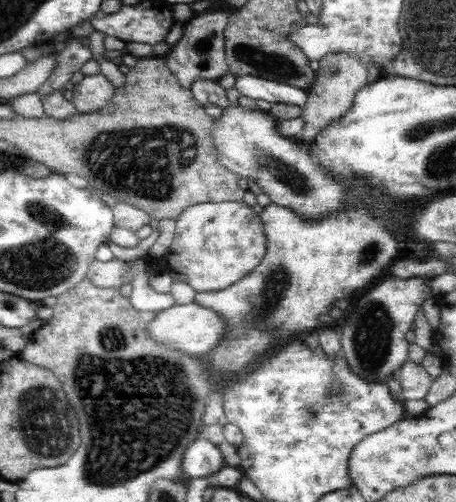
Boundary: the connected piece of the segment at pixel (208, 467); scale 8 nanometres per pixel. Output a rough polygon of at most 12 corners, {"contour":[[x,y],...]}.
{"contour":[[197,437],[185,447],[187,479],[207,477],[223,468],[217,445]]}

